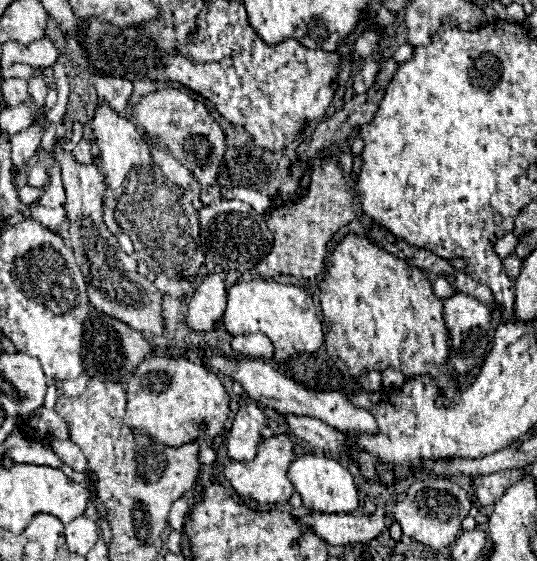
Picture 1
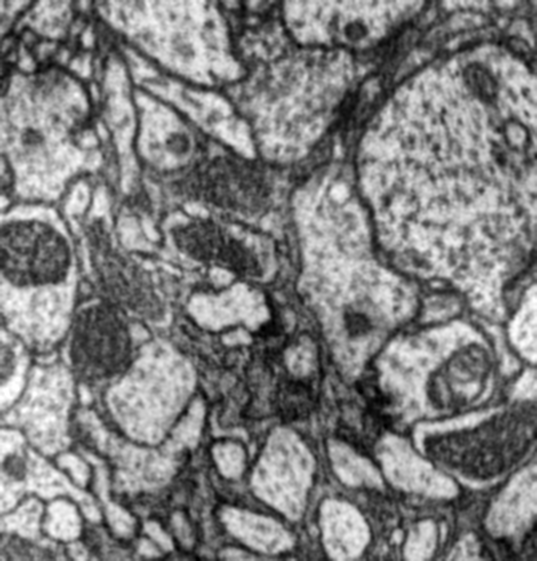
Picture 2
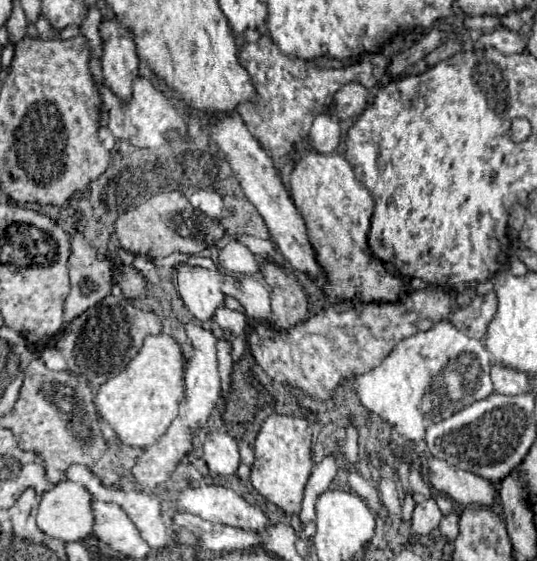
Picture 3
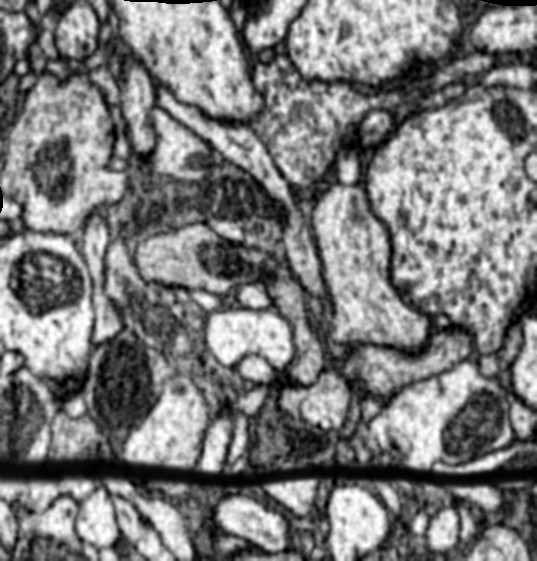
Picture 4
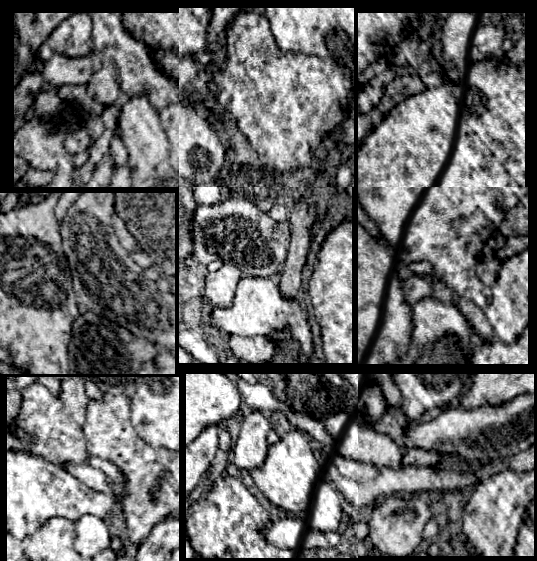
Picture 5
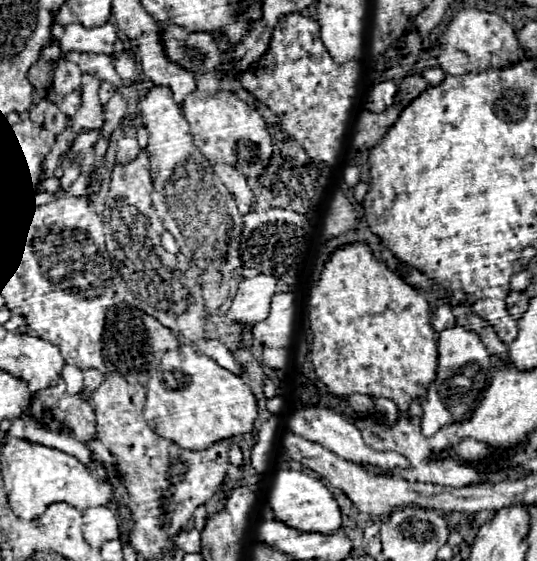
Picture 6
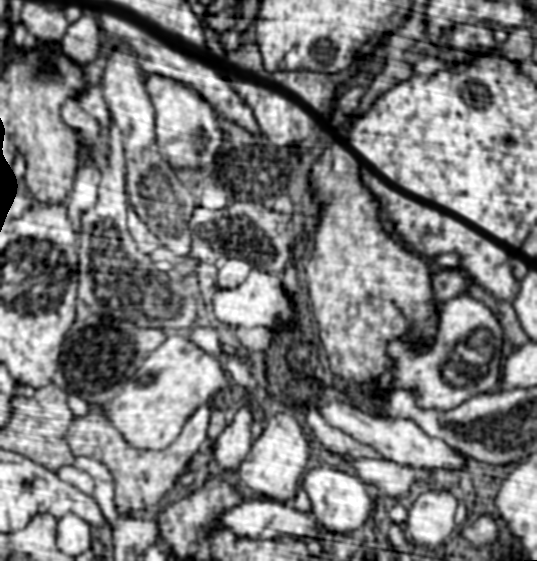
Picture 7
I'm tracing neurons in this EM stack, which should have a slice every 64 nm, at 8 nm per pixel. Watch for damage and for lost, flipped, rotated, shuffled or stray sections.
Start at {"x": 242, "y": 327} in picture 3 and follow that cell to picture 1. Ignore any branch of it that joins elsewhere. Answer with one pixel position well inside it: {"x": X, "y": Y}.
{"x": 257, "y": 345}

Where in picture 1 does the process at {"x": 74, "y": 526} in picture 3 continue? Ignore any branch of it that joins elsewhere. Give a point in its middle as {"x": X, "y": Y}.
{"x": 83, "y": 534}

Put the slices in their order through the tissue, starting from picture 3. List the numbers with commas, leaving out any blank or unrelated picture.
3, 4, 2, 7, 5, 6, 1

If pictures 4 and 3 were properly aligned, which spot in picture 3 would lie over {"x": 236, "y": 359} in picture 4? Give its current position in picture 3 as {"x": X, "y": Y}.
{"x": 215, "y": 317}

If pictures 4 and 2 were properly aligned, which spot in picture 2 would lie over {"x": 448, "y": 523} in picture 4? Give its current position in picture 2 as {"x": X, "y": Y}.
{"x": 426, "y": 529}

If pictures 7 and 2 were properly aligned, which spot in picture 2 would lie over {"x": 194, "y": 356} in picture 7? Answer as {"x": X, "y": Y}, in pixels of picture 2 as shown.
{"x": 178, "y": 363}

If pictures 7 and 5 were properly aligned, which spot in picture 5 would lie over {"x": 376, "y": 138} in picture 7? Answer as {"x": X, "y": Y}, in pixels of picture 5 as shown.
{"x": 385, "y": 148}

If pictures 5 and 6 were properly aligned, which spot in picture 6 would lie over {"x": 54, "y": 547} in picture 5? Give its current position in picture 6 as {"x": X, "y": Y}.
{"x": 62, "y": 532}

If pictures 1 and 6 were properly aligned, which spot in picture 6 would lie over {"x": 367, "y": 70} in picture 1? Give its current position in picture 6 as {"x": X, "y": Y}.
{"x": 387, "y": 91}

